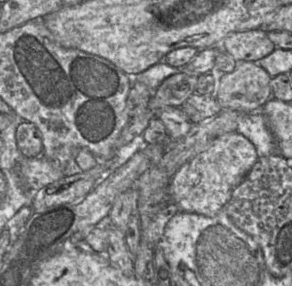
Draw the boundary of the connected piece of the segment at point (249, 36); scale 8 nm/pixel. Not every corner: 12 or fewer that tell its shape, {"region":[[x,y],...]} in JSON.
{"region":[[262,28],[229,33],[219,44],[237,61],[275,49]]}

